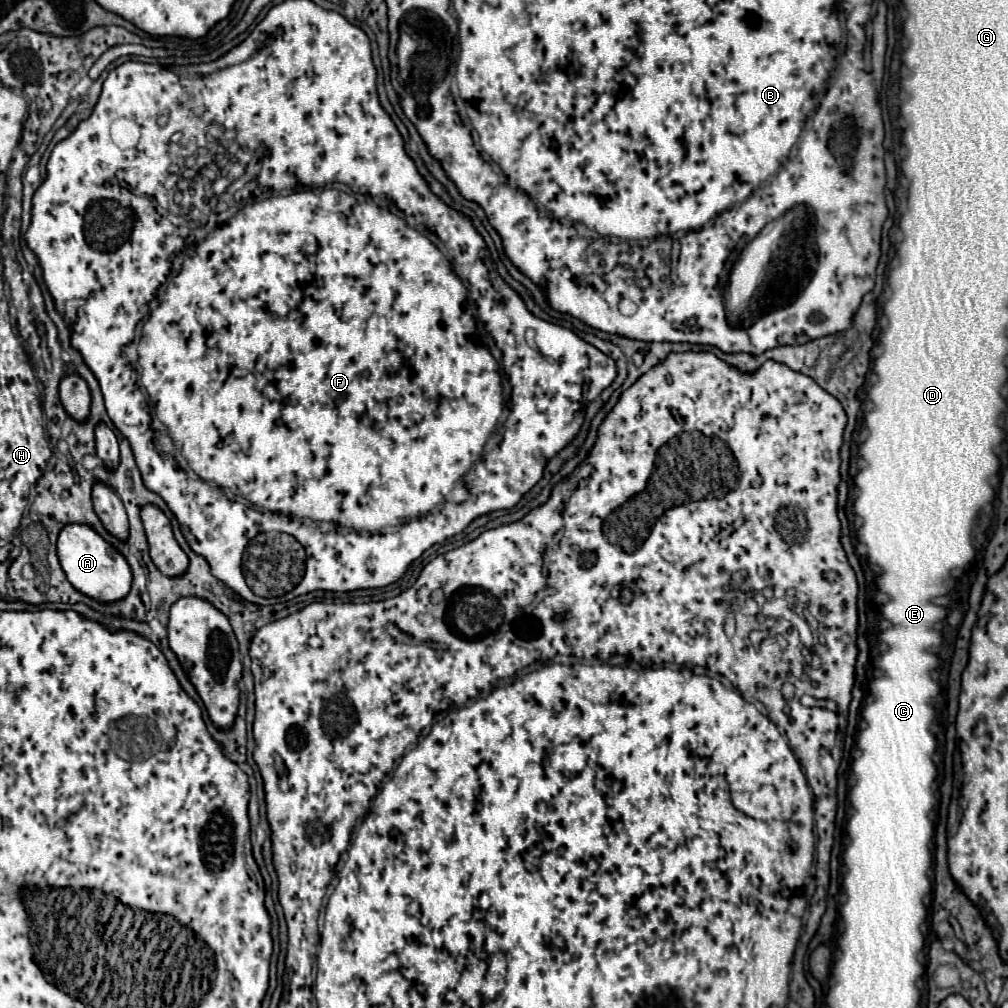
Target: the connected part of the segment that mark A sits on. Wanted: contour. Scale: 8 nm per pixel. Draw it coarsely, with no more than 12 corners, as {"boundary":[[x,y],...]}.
{"boundary":[[65,525],[57,555],[101,603],[131,589],[131,567],[91,525]]}

